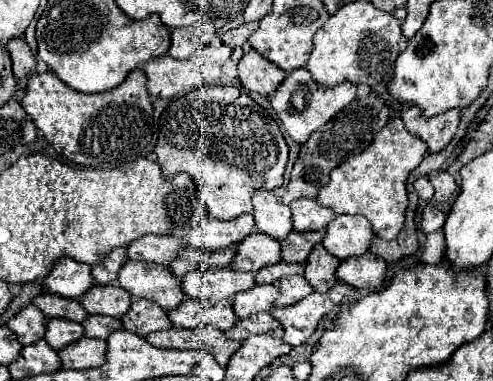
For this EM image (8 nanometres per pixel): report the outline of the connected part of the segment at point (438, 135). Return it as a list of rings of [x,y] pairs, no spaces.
[[[409,107],[401,111],[405,129],[417,135],[419,139],[423,139],[429,147],[429,153],[437,153],[445,149],[449,141],[455,137],[455,131],[459,125],[459,109],[451,109],[435,117],[423,117],[419,111],[421,109],[417,107]]]

